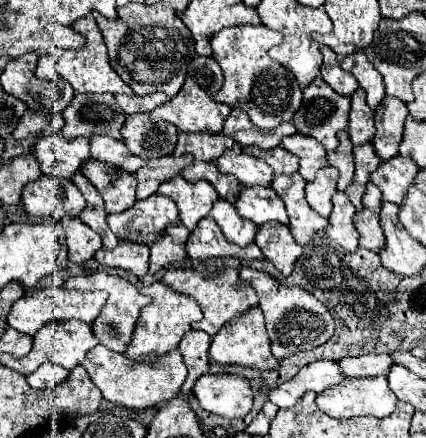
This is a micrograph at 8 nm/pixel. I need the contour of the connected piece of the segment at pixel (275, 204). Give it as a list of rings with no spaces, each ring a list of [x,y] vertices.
[[[241,185],[235,209],[241,217],[253,221],[255,225],[263,225],[267,221],[279,221],[283,225],[289,225],[285,205],[271,187]]]

